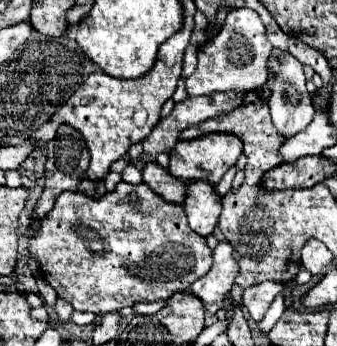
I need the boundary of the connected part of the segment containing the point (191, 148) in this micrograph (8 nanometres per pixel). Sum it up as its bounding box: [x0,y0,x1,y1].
[169,134,243,184]

